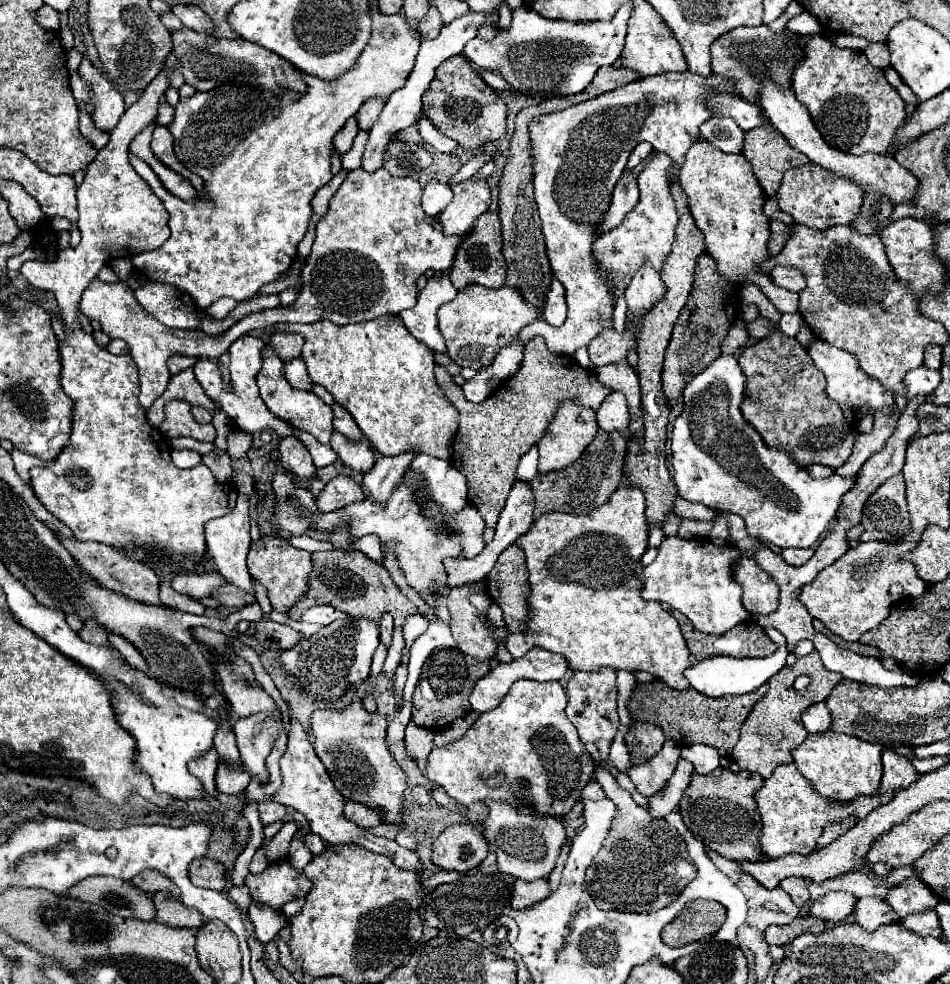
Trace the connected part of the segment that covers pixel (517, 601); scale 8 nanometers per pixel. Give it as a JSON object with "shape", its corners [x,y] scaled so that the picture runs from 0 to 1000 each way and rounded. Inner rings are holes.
{"shape":[[[538,553],[532,557],[521,577],[511,585],[513,604],[523,612],[529,620],[532,634],[538,642],[553,642],[555,638],[555,606],[557,606],[557,589],[551,557]]]}

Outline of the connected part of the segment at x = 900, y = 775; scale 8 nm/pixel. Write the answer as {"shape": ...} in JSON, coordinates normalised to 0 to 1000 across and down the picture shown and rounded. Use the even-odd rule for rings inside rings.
{"shape":[[[932,762],[932,764],[929,764],[927,774],[929,774],[929,789],[927,789],[927,797],[925,797],[923,809],[925,809],[925,807],[932,807],[932,805],[953,803],[953,801],[957,801],[961,795],[965,795],[967,789],[969,789],[969,787],[961,780],[961,776],[957,774],[957,770],[946,768],[946,766],[938,764],[938,762]]]}

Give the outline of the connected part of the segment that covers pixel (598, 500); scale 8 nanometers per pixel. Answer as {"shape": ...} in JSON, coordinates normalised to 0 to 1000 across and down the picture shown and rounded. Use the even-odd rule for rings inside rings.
{"shape":[[[628,437],[624,449],[616,455],[612,465],[599,472],[595,478],[584,478],[578,482],[565,482],[557,494],[563,504],[563,526],[574,520],[599,520],[605,524],[620,522],[624,516],[637,512],[641,504],[652,496],[656,484],[656,463],[660,455],[660,445],[654,439]]]}

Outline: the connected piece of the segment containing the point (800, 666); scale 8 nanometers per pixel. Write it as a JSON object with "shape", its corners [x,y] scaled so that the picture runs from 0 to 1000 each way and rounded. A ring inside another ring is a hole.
{"shape":[[[856,661],[845,669],[839,669],[837,677],[824,677],[814,689],[809,689],[807,705],[801,709],[801,713],[793,717],[791,726],[780,738],[780,750],[772,760],[772,772],[778,776],[778,780],[795,785],[801,791],[809,791],[818,780],[818,776],[833,774],[833,764],[852,748],[852,744],[843,734],[843,726],[858,713],[871,711],[875,701],[883,695],[885,689],[887,689],[885,685],[868,681],[860,661]],[[843,685],[849,685],[854,689],[854,695],[847,703],[839,703],[835,699],[837,689]]]}

